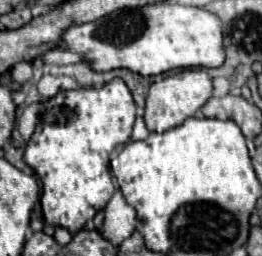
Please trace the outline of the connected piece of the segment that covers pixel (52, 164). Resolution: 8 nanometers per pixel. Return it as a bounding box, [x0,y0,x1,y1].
[25,78,135,232]

